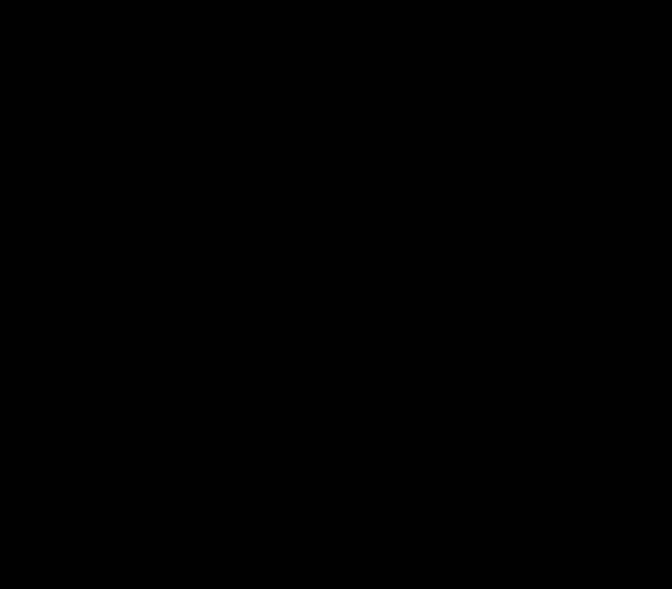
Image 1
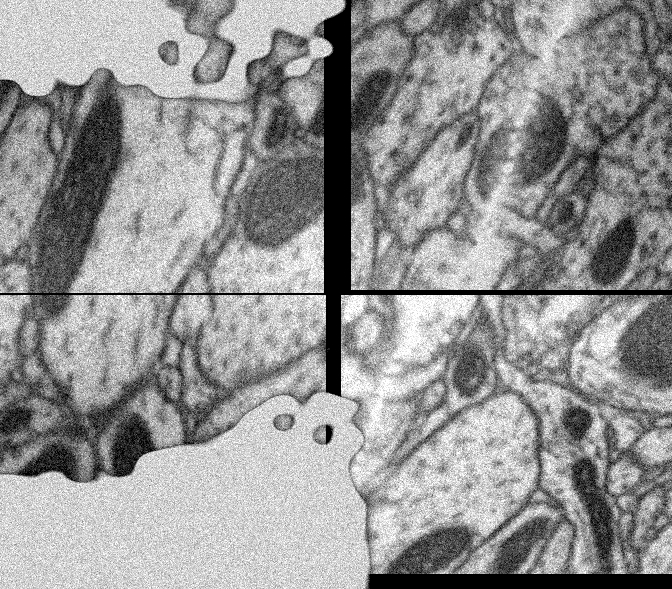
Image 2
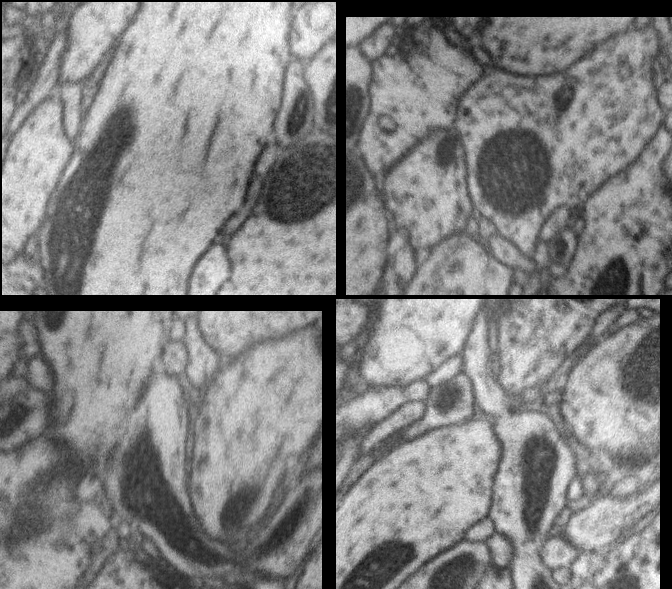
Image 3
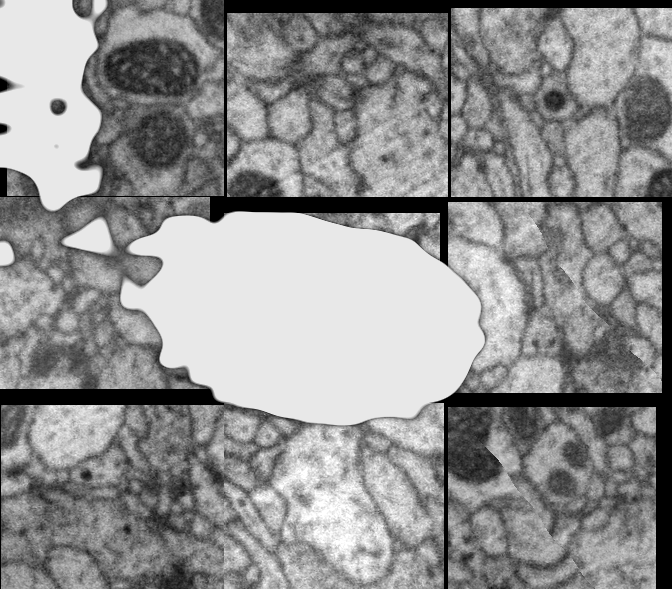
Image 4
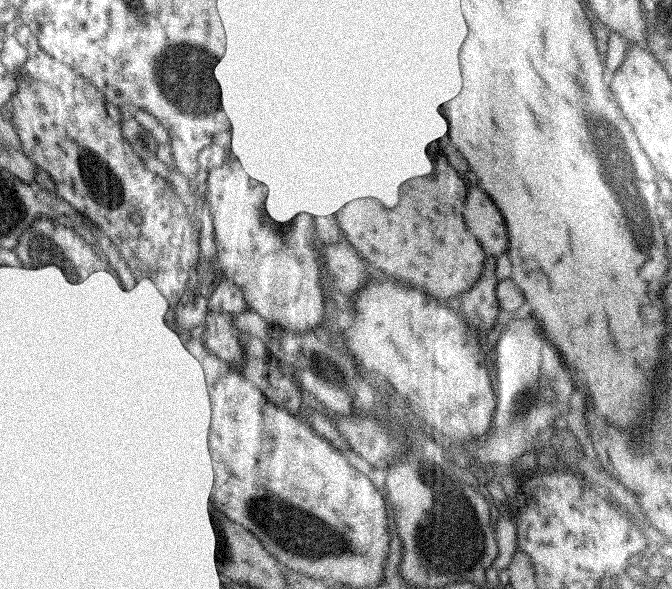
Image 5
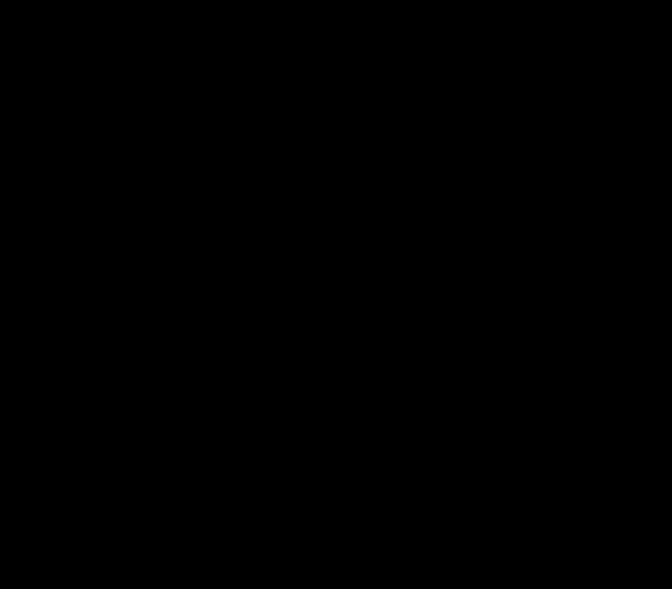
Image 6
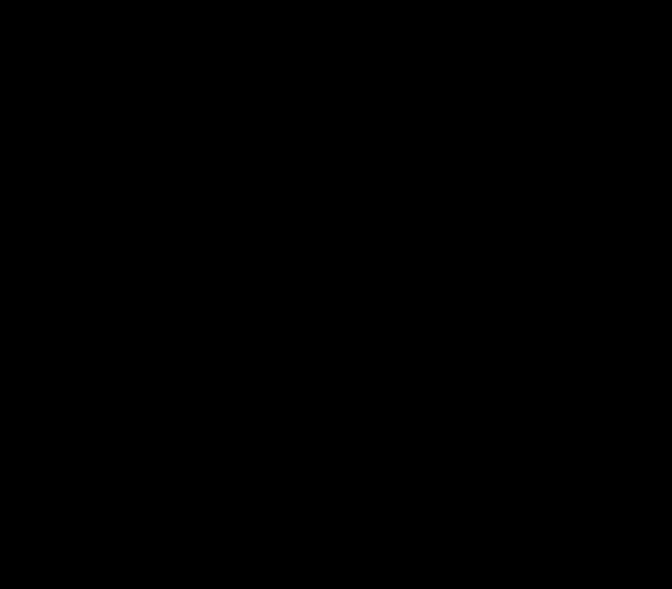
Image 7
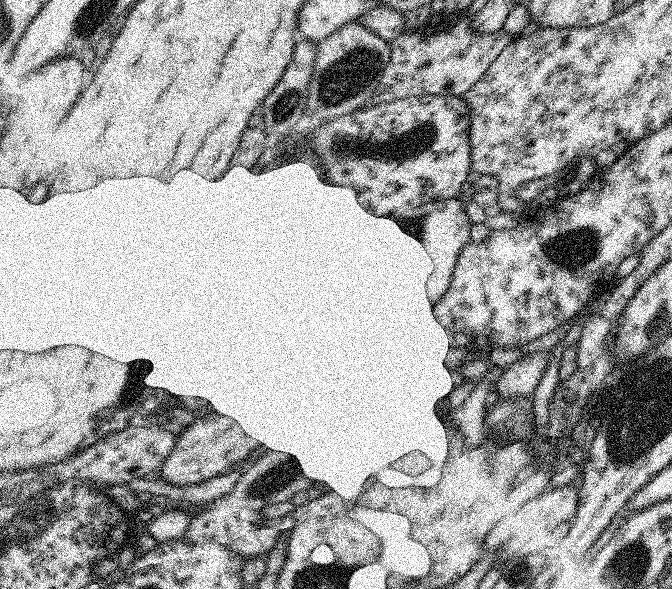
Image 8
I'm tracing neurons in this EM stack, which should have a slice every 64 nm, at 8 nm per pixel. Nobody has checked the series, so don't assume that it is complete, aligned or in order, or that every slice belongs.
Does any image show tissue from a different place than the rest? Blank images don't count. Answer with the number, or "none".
4

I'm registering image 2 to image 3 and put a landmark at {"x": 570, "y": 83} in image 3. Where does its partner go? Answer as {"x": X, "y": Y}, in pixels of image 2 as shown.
{"x": 576, "y": 52}

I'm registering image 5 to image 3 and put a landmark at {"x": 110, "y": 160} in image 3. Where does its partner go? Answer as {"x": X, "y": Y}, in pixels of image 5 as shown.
{"x": 573, "y": 90}

